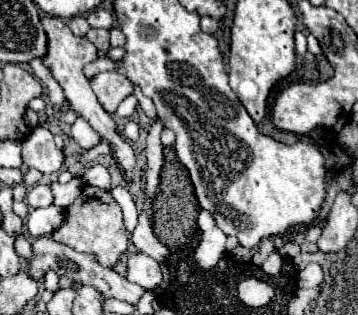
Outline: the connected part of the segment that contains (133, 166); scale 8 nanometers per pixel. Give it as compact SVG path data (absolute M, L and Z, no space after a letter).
M43 17L41 19L41 25L47 33L47 53L43 57L43 65L51 71L53 79L61 85L63 93L65 93L65 99L69 103L69 109L77 115L77 117L83 117L99 135L101 135L101 141L109 143L111 147L111 155L115 159L115 163L123 169L123 175L127 181L133 181L137 177L137 163L135 163L135 153L131 149L131 145L121 137L119 129L117 129L117 123L113 121L113 117L99 105L95 93L91 91L89 87L89 81L85 79L83 75L83 67L91 61L95 61L99 55L97 55L97 47L87 39L87 37L75 37L71 33L71 29L65 25L63 19L59 17Z

